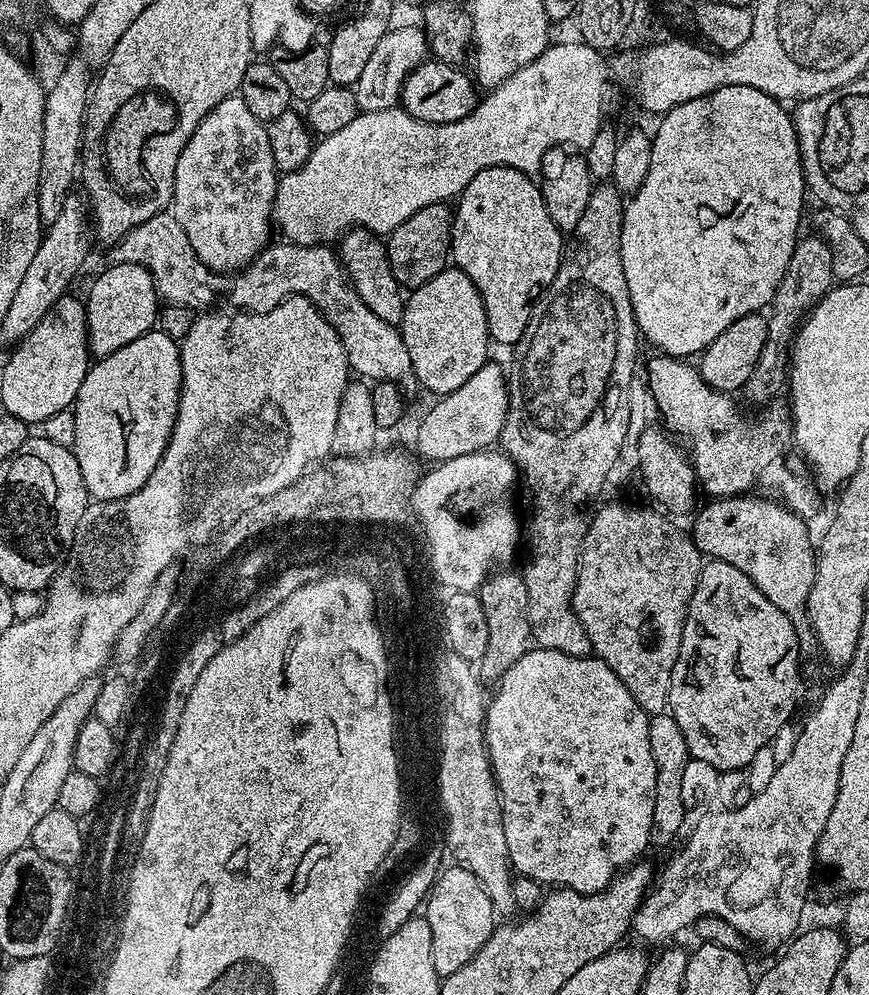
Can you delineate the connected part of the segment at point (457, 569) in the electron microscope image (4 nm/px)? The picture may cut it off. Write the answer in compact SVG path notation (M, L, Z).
M485 450L483 452L471 452L470 454L462 454L458 458L450 458L449 460L441 460L435 466L423 473L420 479L416 481L416 489L412 492L411 507L415 512L415 519L418 521L419 527L427 534L431 541L432 547L432 560L435 565L431 568L431 575L434 576L435 583L441 584L443 581L448 581L448 584L455 584L453 592L473 592L479 589L480 585L488 579L490 569L493 566L504 566L508 559L516 552L516 547L521 547L522 544L522 520L516 517L516 508L512 505L512 483L517 483L518 469L514 461L505 456L503 451L500 450Z

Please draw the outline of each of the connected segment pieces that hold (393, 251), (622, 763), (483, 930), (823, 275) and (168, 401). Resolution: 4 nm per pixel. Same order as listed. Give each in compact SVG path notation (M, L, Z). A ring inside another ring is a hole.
M441 202L422 206L406 222L402 222L387 237L388 261L392 267L394 278L401 288L411 290L430 282L441 270L449 267L452 250L452 218L453 209Z
M529 647L527 652L514 662L495 685L496 693L491 693L484 714L484 741L488 747L488 757L492 763L492 773L496 788L500 792L502 826L506 834L508 861L519 875L536 880L542 886L559 886L578 890L582 894L601 892L616 877L616 873L635 864L647 848L652 838L654 822L654 790L656 789L656 767L654 754L650 754L650 734L648 733L648 713L638 706L634 695L619 680L618 674L595 655L571 656L558 650Z
M459 866L445 867L437 876L428 898L422 908L422 915L428 919L430 926L430 946L434 949L434 970L441 978L454 974L490 938L494 927L494 913L490 898L486 898L486 890L470 870Z
M819 235L806 236L797 241L790 265L778 284L778 290L775 291L775 298L771 302L766 318L768 321L766 344L742 389L742 396L754 404L760 404L759 406L771 403L773 401L771 399L785 389L791 344L795 340L796 331L807 314L834 286L832 251Z
M153 330L142 334L138 338L134 338L134 342L126 342L126 346L114 350L114 354L99 357L99 359L89 367L86 378L82 382L82 386L76 395L74 405L74 442L72 443L71 449L78 458L78 466L82 470L82 482L86 482L86 490L93 501L121 500L122 498L126 498L130 494L137 492L146 482L146 478L150 478L150 474L154 474L154 470L158 466L158 462L170 442L170 434L174 430L174 422L178 414L179 401L180 345L177 341L171 340L165 332Z

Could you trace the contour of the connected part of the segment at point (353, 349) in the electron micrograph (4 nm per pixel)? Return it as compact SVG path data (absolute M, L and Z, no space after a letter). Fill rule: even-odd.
M165 210L154 214L154 218L146 218L142 226L134 226L134 230L126 233L117 244L111 245L110 257L114 264L137 264L142 266L152 275L152 281L156 287L156 295L161 301L168 304L181 304L183 308L193 310L208 310L219 300L225 300L227 307L241 312L265 312L274 310L276 304L281 304L283 300L290 296L305 296L326 319L334 326L334 330L340 336L342 346L346 350L348 367L357 377L363 378L368 382L386 381L400 386L405 393L410 394L417 391L416 376L412 372L412 363L410 362L410 353L406 350L406 342L400 337L400 329L395 324L382 322L366 302L358 294L358 290L352 284L344 270L339 257L335 251L331 252L331 247L315 244L314 246L302 246L291 242L269 243L268 247L258 253L245 268L241 268L235 274L221 274L211 272L194 254L194 246L190 246L190 238L186 238L186 230L178 226L175 216L171 211Z

